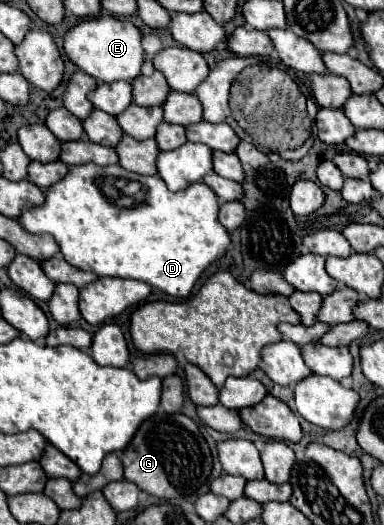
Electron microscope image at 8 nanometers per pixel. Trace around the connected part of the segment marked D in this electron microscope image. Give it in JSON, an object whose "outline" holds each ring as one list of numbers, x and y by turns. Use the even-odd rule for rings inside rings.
{"outline":[[85,163,69,167,67,177,45,191,43,205,21,211,19,223,31,233,53,235,65,261,77,269,91,271,97,277,127,277,145,281,167,295,185,299,207,265,219,259,231,243,229,233,217,221,217,211,217,197,205,183,193,183,171,193,159,175,147,177,125,171,119,165,101,167]]}

